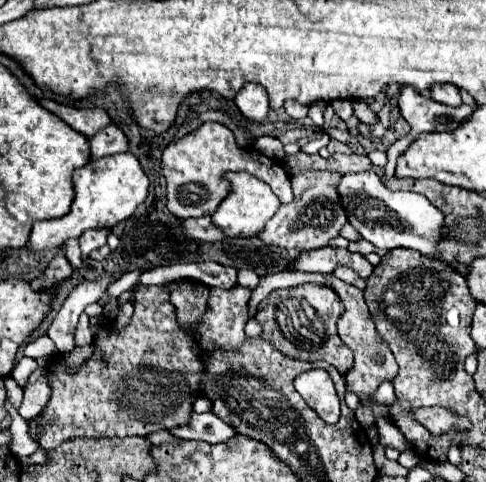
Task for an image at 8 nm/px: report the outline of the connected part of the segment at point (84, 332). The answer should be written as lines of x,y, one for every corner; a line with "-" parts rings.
83,314
83,316
79,318
77,330
75,330
75,346
77,346
77,348
87,346
87,344
91,344
91,342
93,342
93,334
91,334
89,326
91,326
91,324
89,324
89,316
87,316
87,314

